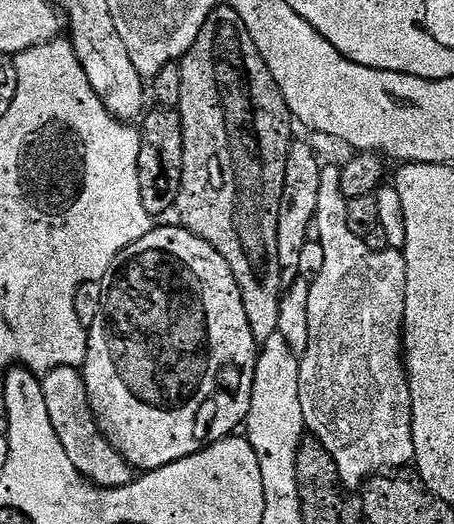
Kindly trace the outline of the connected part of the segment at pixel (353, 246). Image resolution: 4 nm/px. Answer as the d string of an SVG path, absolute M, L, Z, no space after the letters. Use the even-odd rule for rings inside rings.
M326 164L319 179L319 207L315 218L315 233L323 247L323 271L319 271L317 278L310 284L310 299L307 308L307 347L300 354L299 371L299 402L303 411L305 428L319 443L327 449L335 461L339 471L339 479L346 490L360 490L370 477L377 476L391 469L408 466L415 455L415 439L413 438L413 408L411 407L411 387L409 375L405 371L403 356L403 330L405 328L405 300L407 299L407 263L405 254L399 249L384 249L371 251L364 239L353 234L351 227L347 227L347 201L339 187L340 168L335 164Z

